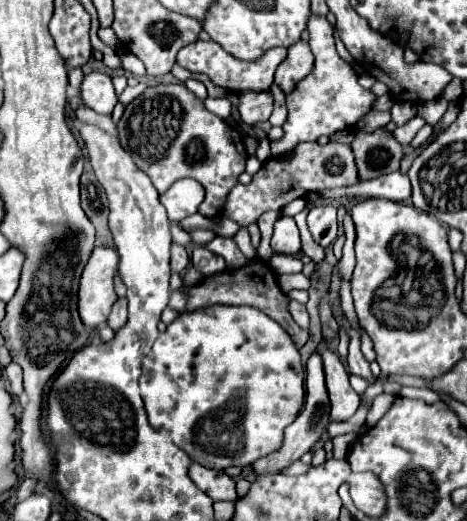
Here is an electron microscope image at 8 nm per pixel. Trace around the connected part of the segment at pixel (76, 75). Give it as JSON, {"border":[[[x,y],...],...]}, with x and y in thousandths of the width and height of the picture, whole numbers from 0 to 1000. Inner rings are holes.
{"border":[[[152,132],[148,136],[148,179],[169,186],[169,163],[178,155],[178,136],[173,132]]]}

